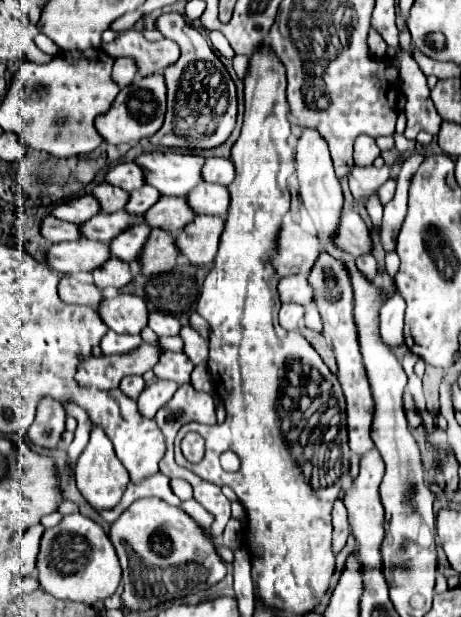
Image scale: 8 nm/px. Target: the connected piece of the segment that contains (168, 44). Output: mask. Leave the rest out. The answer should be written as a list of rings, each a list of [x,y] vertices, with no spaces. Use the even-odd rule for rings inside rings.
[[[125,30],[113,42],[103,44],[103,50],[111,58],[131,58],[137,66],[137,78],[161,74],[179,58],[179,46],[167,38],[161,42],[149,42],[141,30]]]

